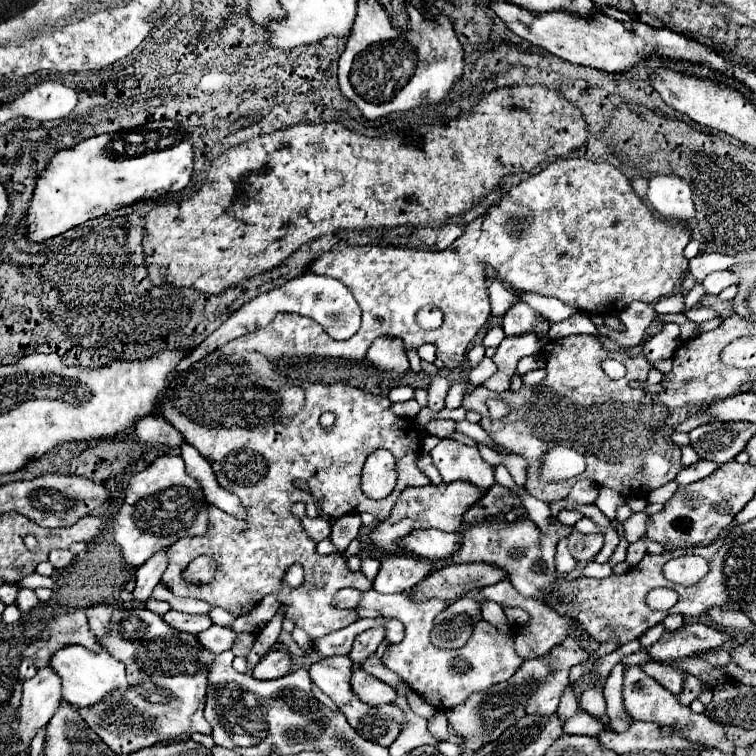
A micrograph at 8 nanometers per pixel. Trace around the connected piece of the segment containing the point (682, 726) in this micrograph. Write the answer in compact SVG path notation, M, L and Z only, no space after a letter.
M628 666L624 672L624 708L630 712L634 720L644 720L644 722L658 722L662 726L674 726L676 732L682 736L690 738L692 742L700 742L706 748L720 748L722 752L734 752L734 744L726 738L722 724L712 722L704 714L692 712L688 706L682 706L674 694L670 694L666 688L662 688L656 680L652 680L640 666Z

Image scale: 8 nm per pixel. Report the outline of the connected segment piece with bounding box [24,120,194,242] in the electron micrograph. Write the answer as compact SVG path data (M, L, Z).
M174 120L148 122L140 128L82 140L68 150L56 152L40 174L26 210L26 238L30 242L46 242L86 220L138 200L180 192L190 182L192 166L192 142L180 132L180 124Z

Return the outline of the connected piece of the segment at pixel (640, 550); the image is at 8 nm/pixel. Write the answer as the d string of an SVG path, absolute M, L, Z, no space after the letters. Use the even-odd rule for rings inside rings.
M642 540L640 542L634 542L634 544L628 546L628 558L626 558L626 562L630 566L634 566L634 564L638 564L644 558L644 554L647 554L646 544Z

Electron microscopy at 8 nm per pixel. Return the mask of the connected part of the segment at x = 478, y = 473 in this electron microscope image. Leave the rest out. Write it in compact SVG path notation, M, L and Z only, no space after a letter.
M442 438L430 450L430 456L444 482L466 480L482 490L488 490L494 484L494 468L482 460L476 446Z

